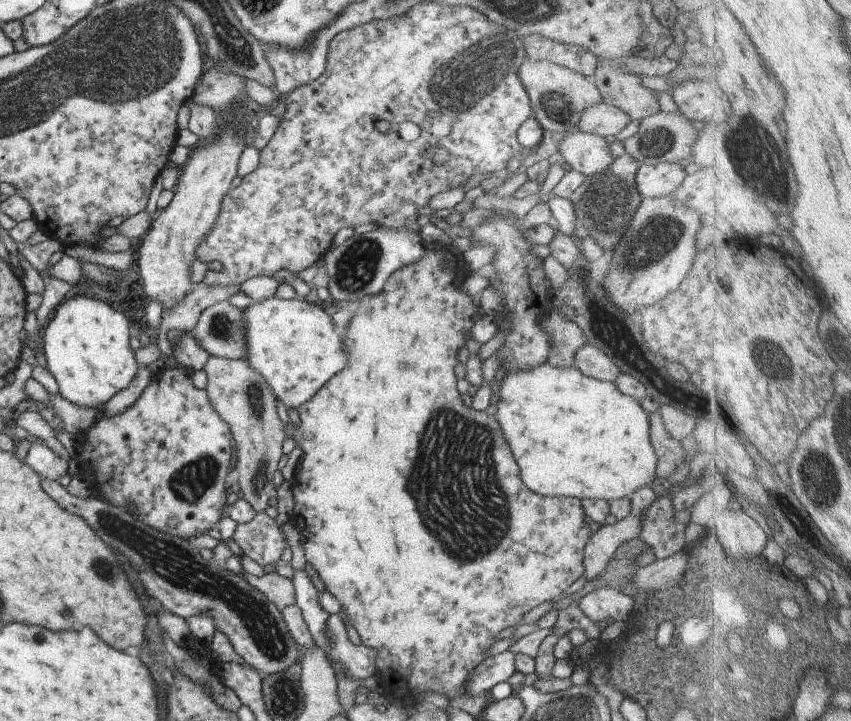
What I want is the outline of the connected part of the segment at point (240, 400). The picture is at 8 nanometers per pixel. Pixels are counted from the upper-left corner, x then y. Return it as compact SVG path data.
M208 357L202 367L206 376L207 400L217 416L229 426L231 440L235 448L233 471L238 476L235 480L244 500L251 504L254 512L264 512L269 500L275 494L273 473L282 456L281 445L284 441L282 423L277 417L275 396L269 384L244 361L225 360Z

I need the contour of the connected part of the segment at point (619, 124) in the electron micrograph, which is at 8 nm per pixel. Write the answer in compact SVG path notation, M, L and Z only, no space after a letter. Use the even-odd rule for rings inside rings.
M599 103L583 110L575 129L604 139L607 136L615 137L630 121L627 112L606 103Z

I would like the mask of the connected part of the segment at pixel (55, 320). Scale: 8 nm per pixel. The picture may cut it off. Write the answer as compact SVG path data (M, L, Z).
M79 294L63 300L57 305L49 324L43 330L42 348L46 370L57 384L58 394L73 406L101 408L113 395L124 390L135 377L139 365L135 361L134 352L129 346L128 324L131 318L110 308L101 300L93 300L89 296Z

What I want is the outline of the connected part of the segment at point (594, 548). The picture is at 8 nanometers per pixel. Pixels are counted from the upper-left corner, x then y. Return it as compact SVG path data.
M641 486L637 492L633 492L630 498L629 514L621 520L615 520L614 516L605 517L605 525L592 534L583 549L583 575L586 581L600 576L602 570L610 566L615 549L628 540L640 537L641 516L645 508L654 500L654 494L650 486Z

